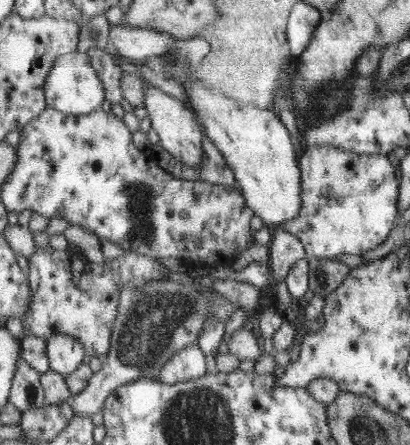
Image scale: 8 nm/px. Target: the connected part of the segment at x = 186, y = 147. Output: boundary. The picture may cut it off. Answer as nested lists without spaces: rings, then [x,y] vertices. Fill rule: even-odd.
[[[150,88],[145,97],[145,108],[149,111],[153,128],[160,136],[160,142],[167,148],[168,153],[174,155],[174,161],[182,161],[191,167],[201,169],[205,159],[206,134],[197,116],[186,104],[160,88]]]

